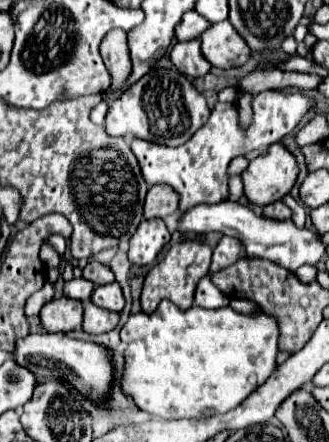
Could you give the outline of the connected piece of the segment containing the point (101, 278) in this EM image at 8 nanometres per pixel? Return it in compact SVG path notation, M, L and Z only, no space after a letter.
M90 261L84 271L82 271L82 277L92 281L94 285L106 285L106 283L114 283L114 273L110 271L110 267L102 265L102 263L96 263L96 261Z

